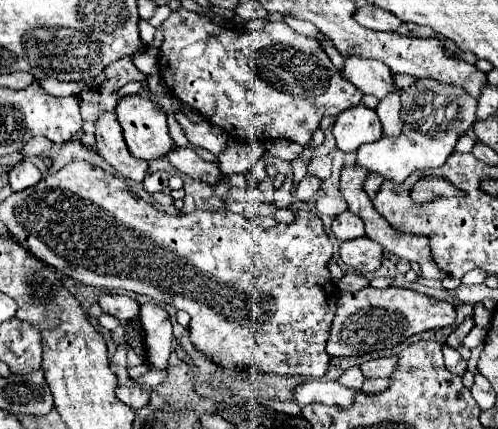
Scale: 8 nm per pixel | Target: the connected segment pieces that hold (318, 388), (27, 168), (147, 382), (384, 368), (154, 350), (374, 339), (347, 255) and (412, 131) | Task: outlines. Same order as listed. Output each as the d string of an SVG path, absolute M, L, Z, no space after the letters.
M323 380L303 382L293 390L293 398L301 408L311 402L347 408L353 404L353 396L355 396L355 392L341 386L339 382L323 382Z
M29 160L19 162L19 164L9 172L9 184L11 184L13 192L31 188L31 186L35 186L41 178L43 178L43 176L41 176L39 168L37 168L33 162L29 162Z
M165 368L163 372L149 370L149 372L147 372L147 374L143 374L141 378L137 378L137 382L139 382L139 384L143 384L143 386L147 386L147 388L151 388L151 386L161 384L161 382L163 382L167 376L169 376L169 368Z
M395 356L393 358L377 358L377 360L363 362L359 366L359 370L363 372L365 378L387 378L395 370L395 364L397 364Z
M151 302L141 304L141 324L145 330L147 360L151 368L165 368L171 352L171 320L169 314Z
M367 286L359 292L341 292L337 314L331 324L331 336L327 340L327 354L361 356L361 354L379 352L395 344L401 344L411 334L451 326L455 324L455 318L457 312L453 304L397 286L389 286L385 290Z
M367 236L349 240L341 244L341 260L343 264L347 264L349 268L357 270L357 272L375 272L381 266L381 258L383 258L383 248L369 240Z
M415 80L413 86L403 88L401 104L401 120L405 124L403 134L399 138L383 136L357 150L357 166L379 174L393 184L403 184L415 170L439 168L453 152L457 138L473 126L477 110L477 102L461 88L439 84L437 80Z

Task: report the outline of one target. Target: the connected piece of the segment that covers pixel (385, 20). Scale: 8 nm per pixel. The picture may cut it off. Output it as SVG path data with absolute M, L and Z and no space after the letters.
M361 6L361 8L357 8L355 20L359 24L363 24L365 28L385 30L385 32L393 32L401 24L401 20L395 14L391 14L387 10L381 10L377 6Z

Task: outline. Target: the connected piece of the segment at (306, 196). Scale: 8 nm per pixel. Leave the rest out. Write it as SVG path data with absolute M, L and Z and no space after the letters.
M305 176L305 178L299 182L299 186L297 186L297 200L301 200L301 202L313 200L315 194L319 192L321 184L323 184L323 182L321 182L321 180L315 180L315 176Z

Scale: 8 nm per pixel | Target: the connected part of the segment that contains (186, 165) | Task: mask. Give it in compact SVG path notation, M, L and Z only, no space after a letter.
M173 148L171 152L167 152L165 160L169 160L179 172L183 172L195 180L203 180L207 184L215 184L219 180L217 164L205 162L191 148Z

